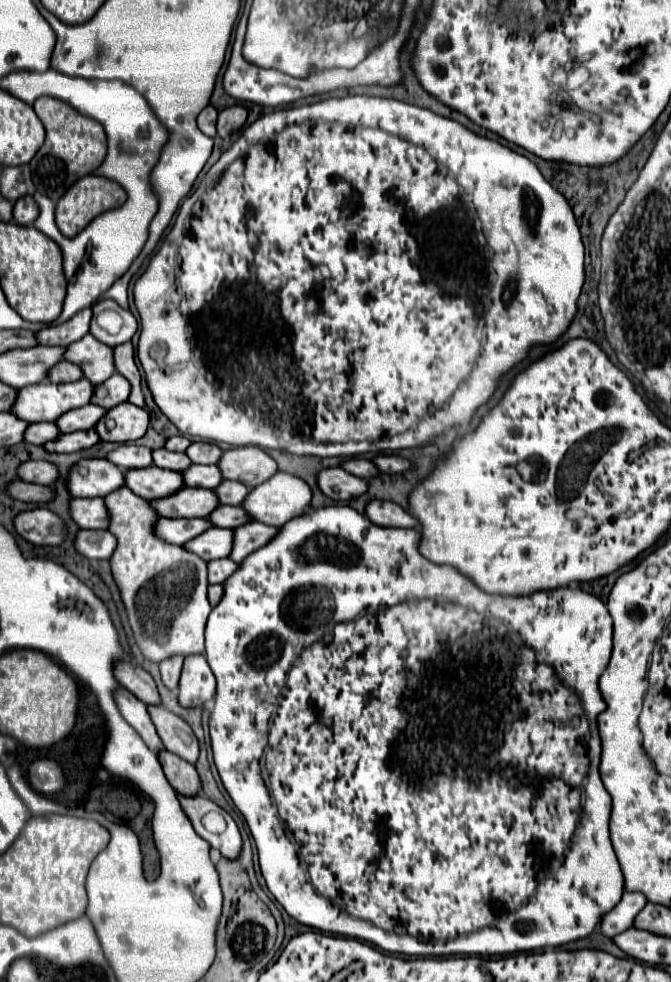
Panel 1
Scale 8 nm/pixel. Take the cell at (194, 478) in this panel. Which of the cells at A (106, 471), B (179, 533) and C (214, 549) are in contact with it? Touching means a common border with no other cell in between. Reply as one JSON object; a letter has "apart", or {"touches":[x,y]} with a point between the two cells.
{"A":"apart","B":"apart","C":"apart"}

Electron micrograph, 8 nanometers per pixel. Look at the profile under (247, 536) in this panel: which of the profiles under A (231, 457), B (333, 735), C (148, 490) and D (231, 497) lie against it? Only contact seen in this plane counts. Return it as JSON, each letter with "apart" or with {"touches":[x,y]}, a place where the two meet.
{"A":"apart","B":{"touches":[260,548]},"C":"apart","D":"apart"}

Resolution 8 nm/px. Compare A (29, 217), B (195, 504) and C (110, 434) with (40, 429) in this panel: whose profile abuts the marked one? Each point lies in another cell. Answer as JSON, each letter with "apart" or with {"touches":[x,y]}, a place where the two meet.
{"A":"apart","B":"apart","C":"apart"}

